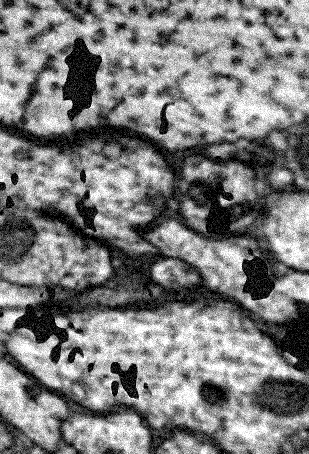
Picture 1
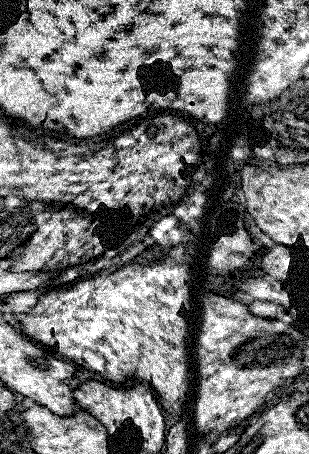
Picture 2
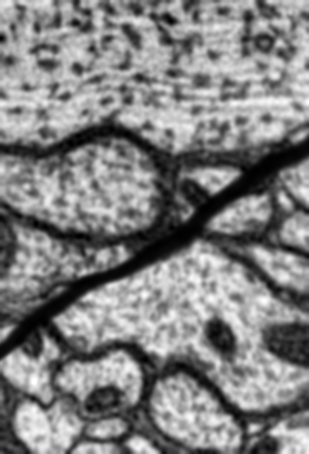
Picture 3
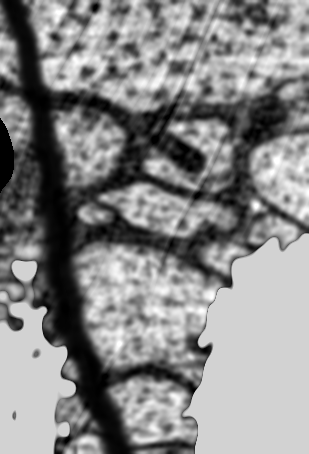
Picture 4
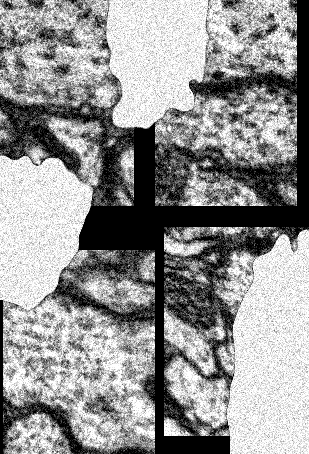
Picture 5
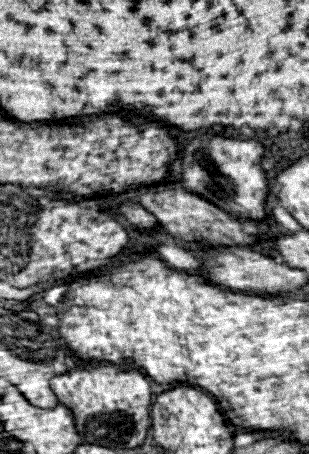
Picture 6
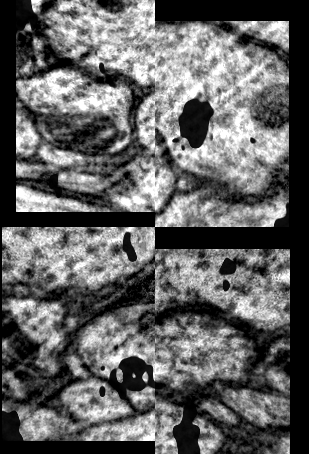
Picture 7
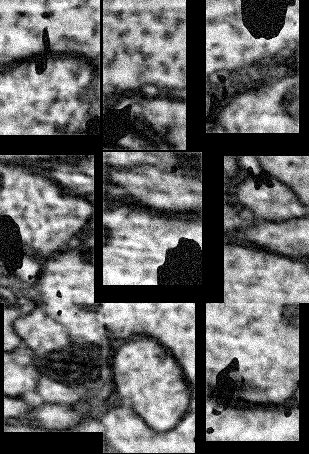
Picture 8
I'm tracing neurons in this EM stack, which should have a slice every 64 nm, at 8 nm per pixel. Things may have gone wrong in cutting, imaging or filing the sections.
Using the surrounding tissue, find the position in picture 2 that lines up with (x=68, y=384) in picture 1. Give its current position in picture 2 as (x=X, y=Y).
(x=79, y=354)

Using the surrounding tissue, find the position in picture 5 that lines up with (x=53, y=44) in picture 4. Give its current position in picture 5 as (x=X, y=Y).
(x=267, y=27)

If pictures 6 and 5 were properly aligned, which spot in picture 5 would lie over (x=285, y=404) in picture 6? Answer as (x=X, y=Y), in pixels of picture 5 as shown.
(x=128, y=431)

